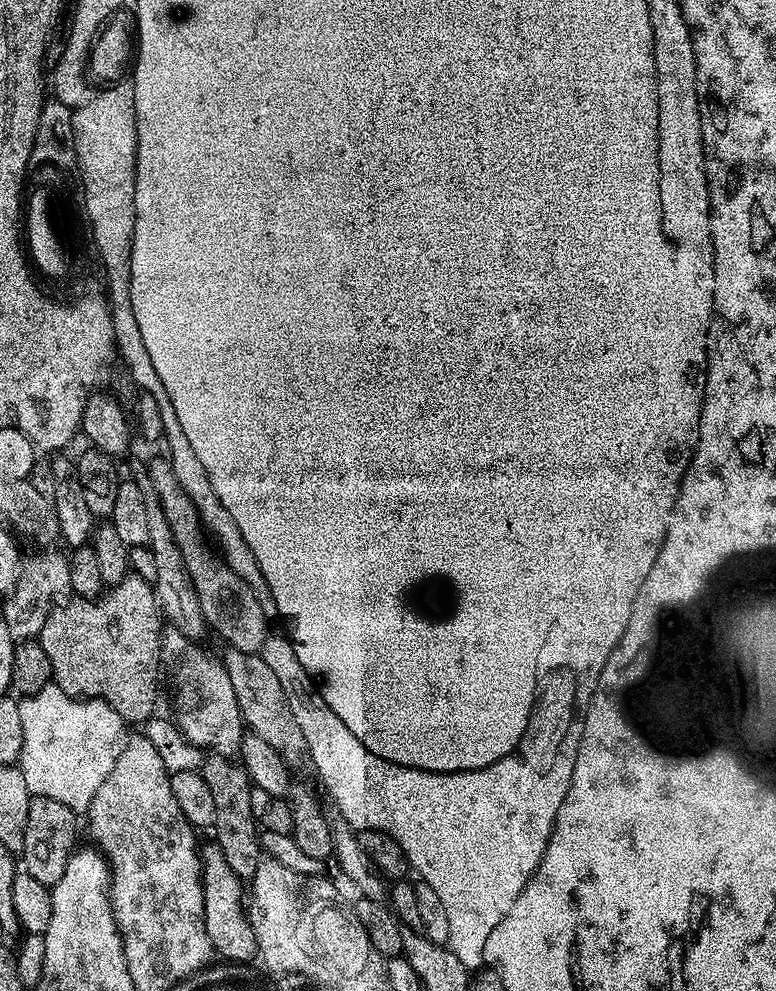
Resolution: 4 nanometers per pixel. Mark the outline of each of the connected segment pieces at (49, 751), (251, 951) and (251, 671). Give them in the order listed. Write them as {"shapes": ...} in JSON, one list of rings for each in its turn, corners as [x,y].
{"shapes":[[[[50,682],[38,694],[23,697],[19,701],[19,718],[22,721],[23,746],[18,767],[26,781],[28,792],[33,796],[61,802],[71,812],[87,813],[94,794],[109,776],[123,748],[125,725],[121,716],[105,700],[96,697],[89,697],[87,700],[70,697],[55,683]]],[[[209,842],[200,848],[200,881],[202,882],[202,902],[204,903],[204,925],[212,943],[213,953],[225,956],[225,961],[242,962],[257,955],[254,930],[248,921],[246,911],[246,888],[230,865],[220,845]]],[[[232,646],[232,649],[222,656],[222,663],[226,674],[230,674],[230,686],[234,686],[234,698],[238,698],[238,706],[247,731],[262,738],[266,746],[272,746],[285,764],[295,766],[303,760],[305,763],[308,756],[306,738],[290,710],[290,702],[286,698],[286,690],[282,690],[282,682],[278,682],[278,674],[270,670],[263,655],[244,652],[238,646]]]]}

